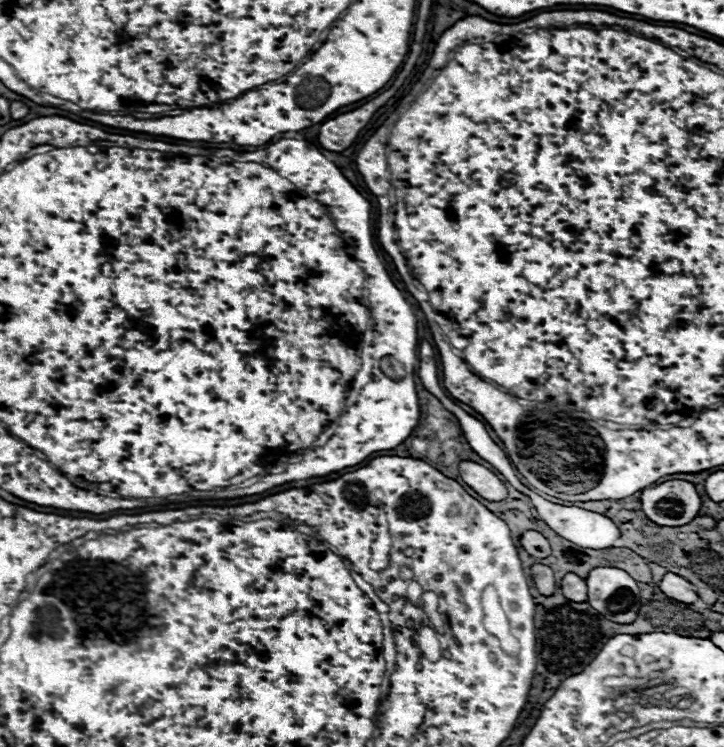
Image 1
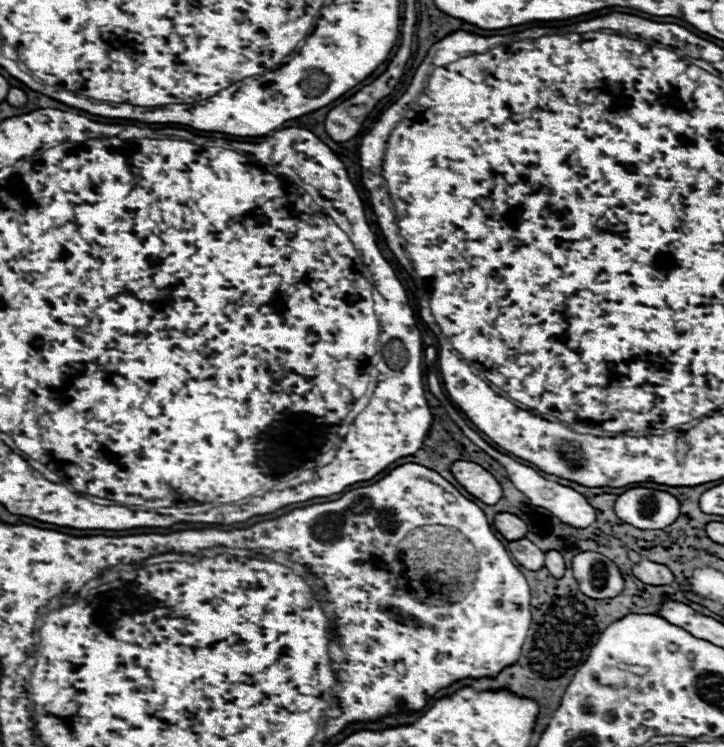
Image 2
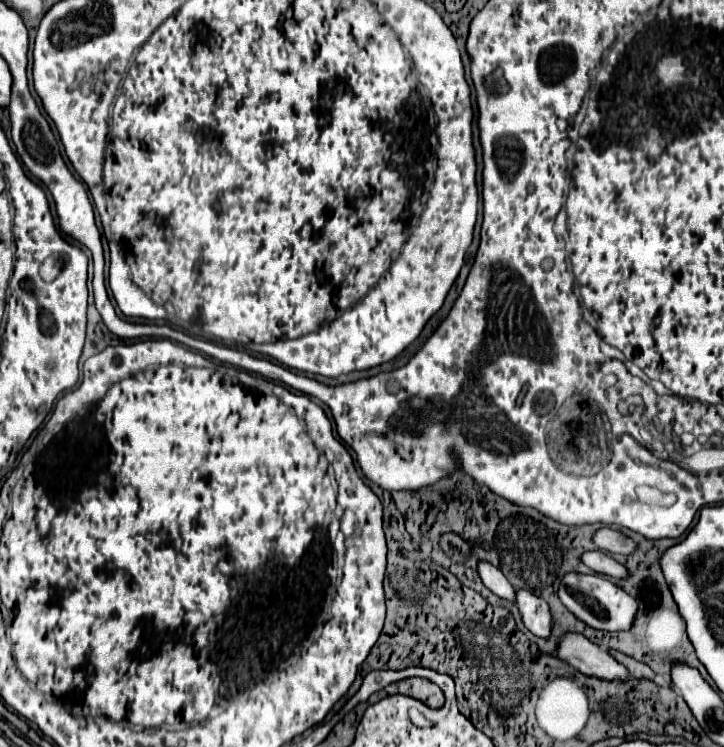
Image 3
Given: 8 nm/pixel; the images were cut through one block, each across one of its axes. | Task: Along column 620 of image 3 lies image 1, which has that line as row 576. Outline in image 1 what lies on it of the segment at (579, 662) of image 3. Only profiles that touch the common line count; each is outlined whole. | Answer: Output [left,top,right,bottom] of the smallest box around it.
[658,572,698,604]

